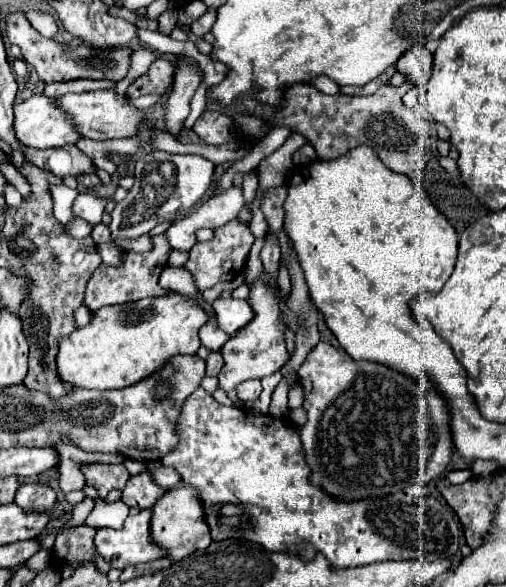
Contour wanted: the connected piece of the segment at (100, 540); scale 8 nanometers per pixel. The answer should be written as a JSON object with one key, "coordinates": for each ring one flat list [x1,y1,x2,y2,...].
{"coordinates":[[142,510,136,516,128,516,120,530,98,528,94,536,98,554,118,570,162,558,162,550,150,544,150,516,150,510]]}

